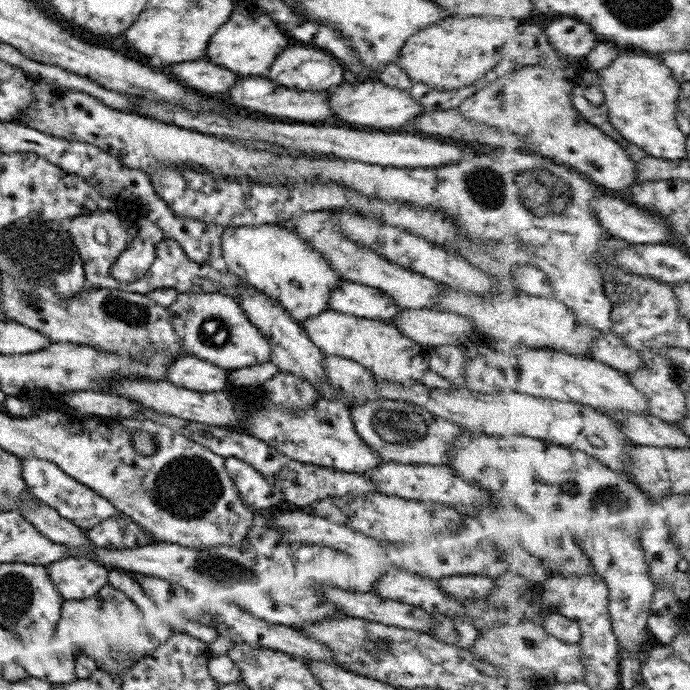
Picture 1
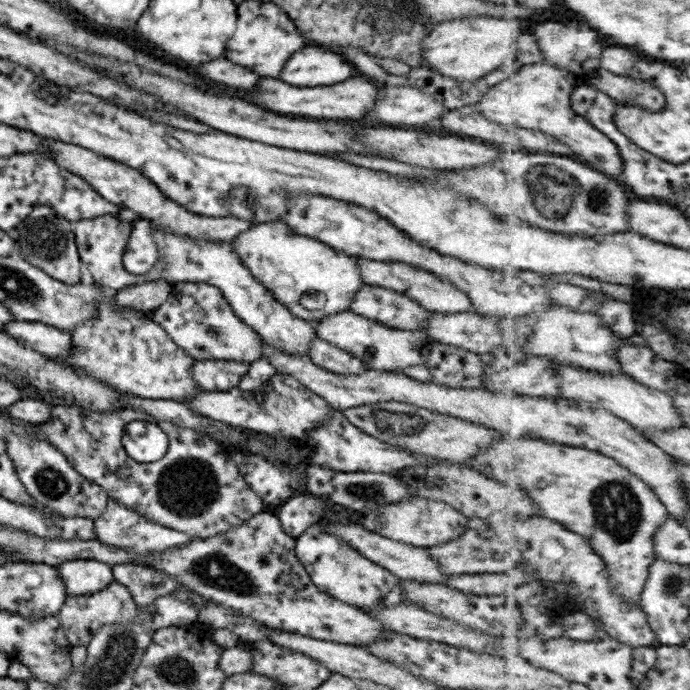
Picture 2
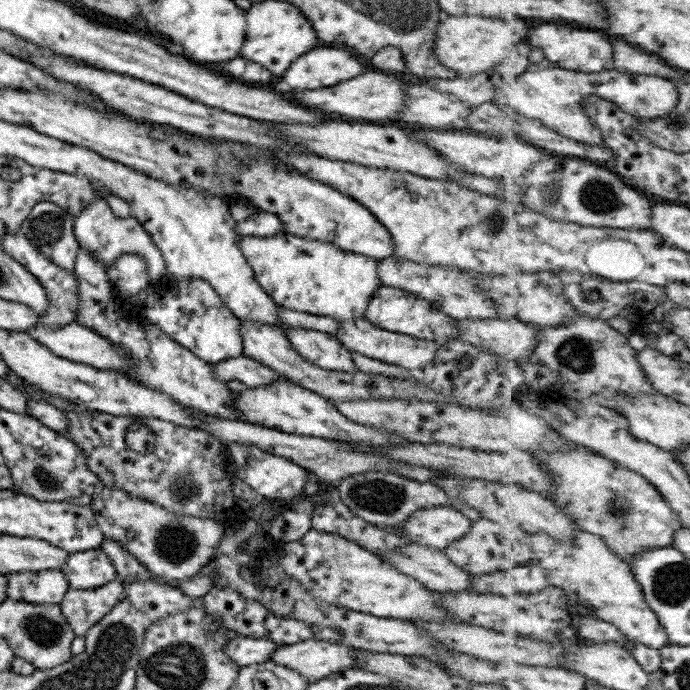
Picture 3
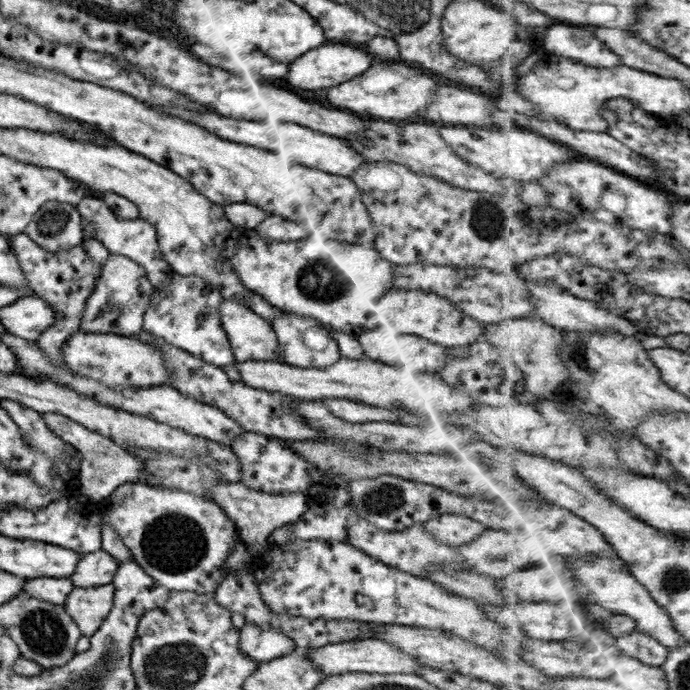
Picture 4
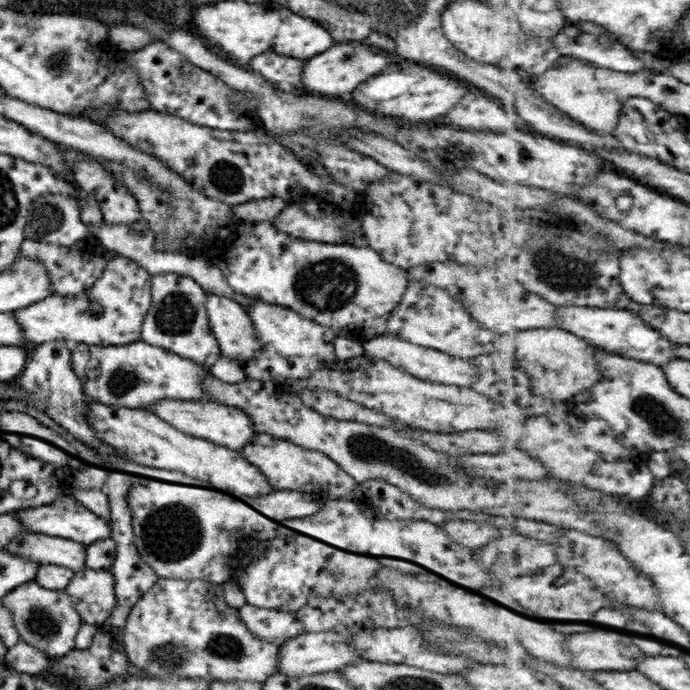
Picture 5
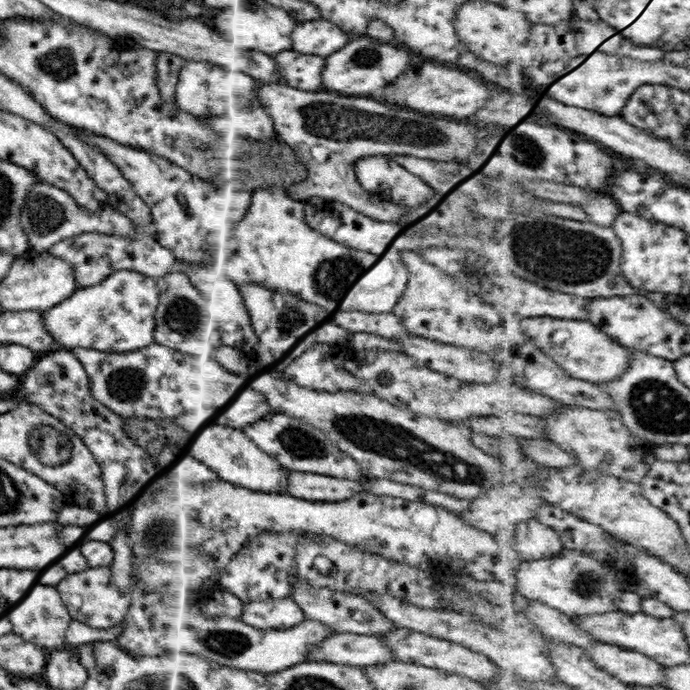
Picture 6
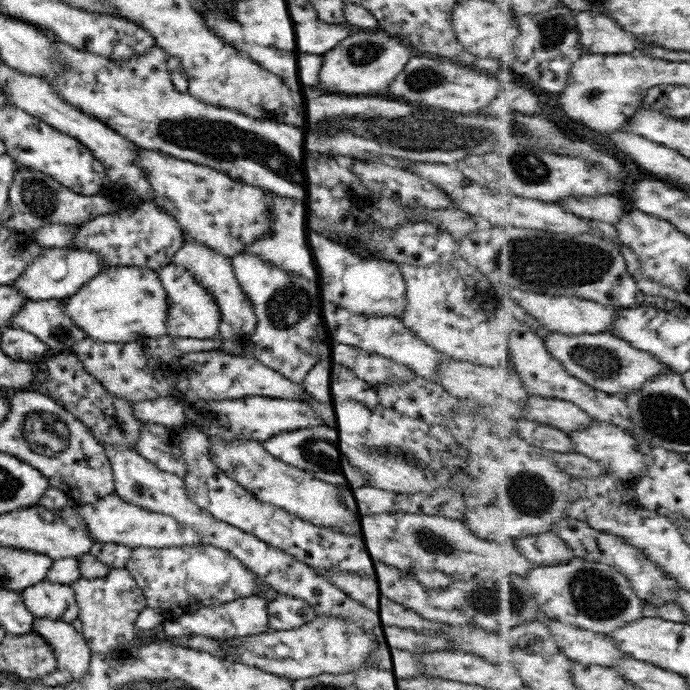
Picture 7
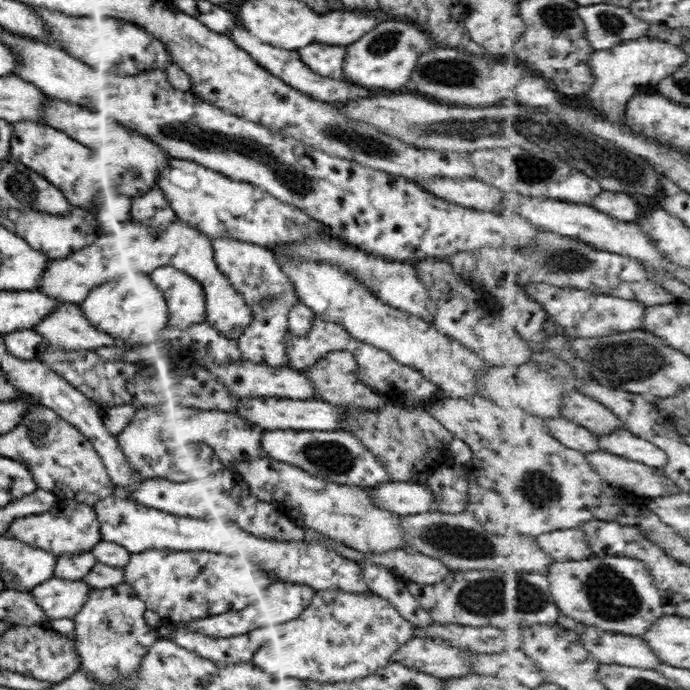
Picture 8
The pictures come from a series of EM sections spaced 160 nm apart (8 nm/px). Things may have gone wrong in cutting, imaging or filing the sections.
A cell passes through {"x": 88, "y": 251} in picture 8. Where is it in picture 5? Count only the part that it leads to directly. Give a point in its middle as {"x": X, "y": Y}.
{"x": 27, "y": 281}

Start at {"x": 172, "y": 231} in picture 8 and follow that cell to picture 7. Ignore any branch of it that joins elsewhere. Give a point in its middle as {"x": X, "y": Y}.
{"x": 237, "y": 322}

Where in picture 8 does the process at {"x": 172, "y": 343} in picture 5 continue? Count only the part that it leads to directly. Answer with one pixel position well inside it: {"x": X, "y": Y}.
{"x": 184, "y": 298}

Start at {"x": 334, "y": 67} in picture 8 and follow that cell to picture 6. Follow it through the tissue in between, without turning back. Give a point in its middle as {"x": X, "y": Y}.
{"x": 298, "y": 70}

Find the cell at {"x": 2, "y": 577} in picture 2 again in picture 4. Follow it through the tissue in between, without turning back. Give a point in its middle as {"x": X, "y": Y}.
{"x": 54, "y": 591}

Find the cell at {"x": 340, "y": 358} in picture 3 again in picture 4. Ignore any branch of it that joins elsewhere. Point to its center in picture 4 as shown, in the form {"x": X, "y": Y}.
{"x": 303, "y": 343}

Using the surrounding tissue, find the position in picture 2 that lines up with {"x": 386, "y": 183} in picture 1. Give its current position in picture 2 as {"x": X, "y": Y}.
{"x": 389, "y": 182}

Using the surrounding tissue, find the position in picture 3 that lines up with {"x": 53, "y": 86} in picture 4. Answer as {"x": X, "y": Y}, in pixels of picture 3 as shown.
{"x": 51, "y": 83}

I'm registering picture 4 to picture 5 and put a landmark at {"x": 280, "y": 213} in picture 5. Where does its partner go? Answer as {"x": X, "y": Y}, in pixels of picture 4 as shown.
{"x": 283, "y": 212}

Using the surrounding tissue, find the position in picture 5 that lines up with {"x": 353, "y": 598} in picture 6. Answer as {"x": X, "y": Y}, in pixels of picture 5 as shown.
{"x": 360, "y": 600}

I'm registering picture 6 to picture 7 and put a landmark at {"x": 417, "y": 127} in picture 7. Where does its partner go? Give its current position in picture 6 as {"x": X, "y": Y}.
{"x": 431, "y": 129}

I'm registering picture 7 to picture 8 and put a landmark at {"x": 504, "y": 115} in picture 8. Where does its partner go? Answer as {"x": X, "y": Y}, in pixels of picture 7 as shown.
{"x": 500, "y": 119}

